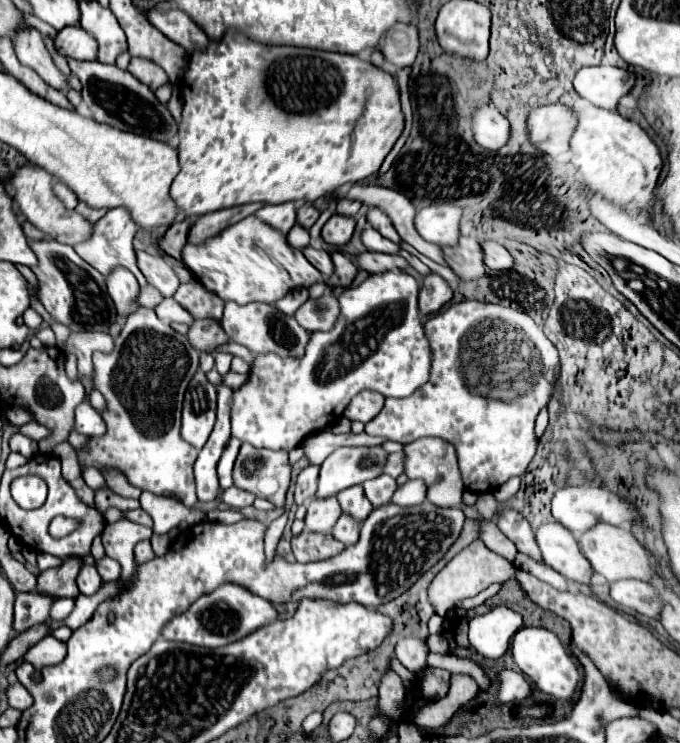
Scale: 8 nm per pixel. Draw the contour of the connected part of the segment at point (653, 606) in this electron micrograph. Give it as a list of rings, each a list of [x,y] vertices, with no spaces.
[[[620,580],[610,586],[610,596],[618,604],[632,608],[648,618],[660,620],[662,612],[662,598],[652,584],[642,580]]]

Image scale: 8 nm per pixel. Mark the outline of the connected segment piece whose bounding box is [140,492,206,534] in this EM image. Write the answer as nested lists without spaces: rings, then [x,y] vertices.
[[[142,492],[140,504],[142,504],[144,512],[148,512],[152,516],[152,520],[154,520],[152,530],[158,534],[166,534],[172,528],[178,528],[182,522],[194,526],[206,518],[206,514],[202,510],[188,508],[172,496],[158,496],[152,492]]]

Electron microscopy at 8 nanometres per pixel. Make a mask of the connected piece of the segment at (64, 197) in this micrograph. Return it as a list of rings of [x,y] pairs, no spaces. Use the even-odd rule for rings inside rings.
[[[58,180],[54,182],[54,193],[68,210],[75,209],[76,204],[78,204],[78,198],[64,182],[58,182]]]

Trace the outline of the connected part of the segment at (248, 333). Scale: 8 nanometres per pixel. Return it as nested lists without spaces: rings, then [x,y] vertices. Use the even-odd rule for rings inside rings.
[[[226,302],[224,306],[224,316],[222,316],[222,328],[228,334],[230,342],[246,346],[254,354],[268,354],[274,352],[280,358],[302,358],[304,348],[310,340],[310,332],[304,330],[292,316],[286,316],[278,310],[274,310],[272,304],[260,304],[260,302],[250,302],[246,306]]]

